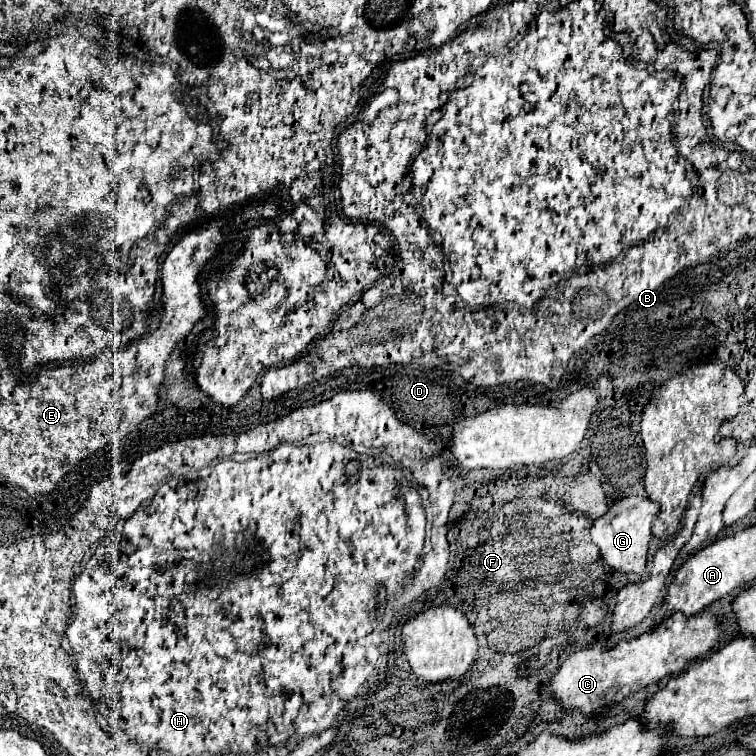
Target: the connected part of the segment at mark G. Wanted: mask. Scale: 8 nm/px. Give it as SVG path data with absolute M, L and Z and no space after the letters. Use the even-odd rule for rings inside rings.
M645 490L639 494L631 494L627 498L621 498L615 504L611 504L607 514L597 518L591 528L591 538L599 546L603 560L611 568L615 568L623 574L631 574L631 572L641 574L647 564L651 526L653 526L657 514L659 514L659 502L649 500Z

